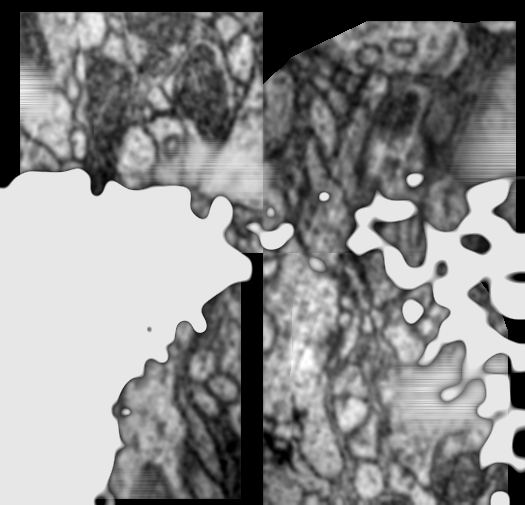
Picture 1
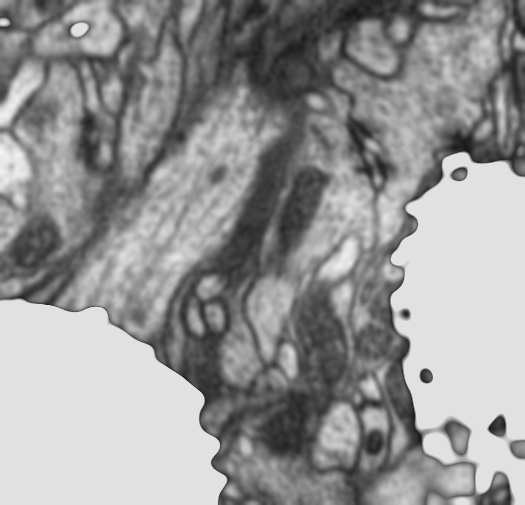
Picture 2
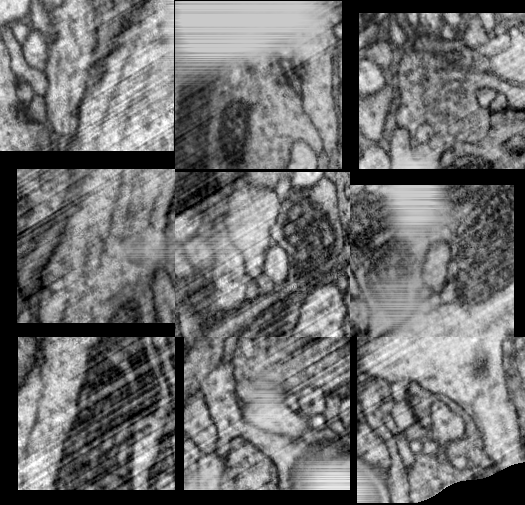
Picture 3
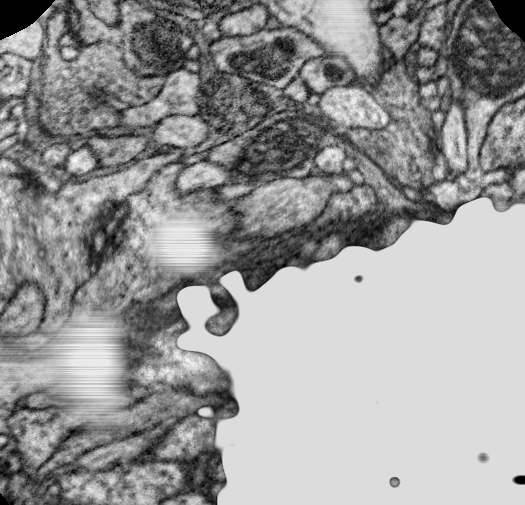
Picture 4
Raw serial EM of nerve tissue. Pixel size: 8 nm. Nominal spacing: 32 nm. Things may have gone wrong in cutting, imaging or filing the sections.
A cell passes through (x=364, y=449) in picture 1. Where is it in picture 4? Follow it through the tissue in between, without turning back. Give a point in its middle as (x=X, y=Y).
(x=113, y=150)

